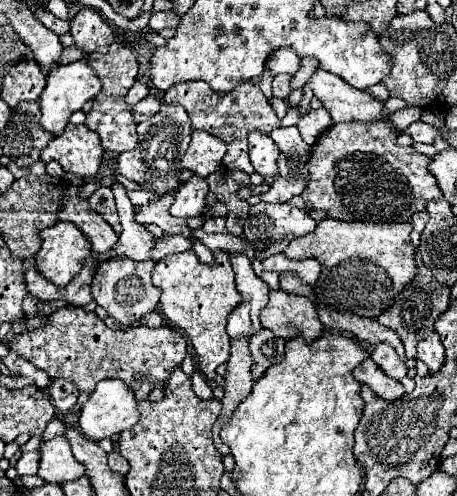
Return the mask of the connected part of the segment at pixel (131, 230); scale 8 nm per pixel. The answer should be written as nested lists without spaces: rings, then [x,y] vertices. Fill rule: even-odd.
[[[113,182],[111,184],[111,192],[115,196],[119,218],[121,218],[121,226],[123,226],[123,232],[119,236],[119,242],[117,242],[115,250],[119,254],[129,256],[131,260],[149,260],[157,238],[145,226],[137,224],[133,220],[133,204],[127,198],[125,186],[119,184],[119,182]]]

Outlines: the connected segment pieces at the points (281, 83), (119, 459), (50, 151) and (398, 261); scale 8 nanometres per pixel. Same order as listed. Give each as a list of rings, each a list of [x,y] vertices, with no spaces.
[[[279,74],[273,78],[273,96],[275,98],[285,98],[291,92],[289,80],[291,80],[291,74]]]
[[[111,452],[109,454],[109,464],[111,464],[111,470],[113,472],[117,472],[117,474],[127,474],[127,470],[129,470],[129,464],[127,464],[127,460],[119,454],[119,452]]]
[[[67,124],[61,136],[55,136],[41,152],[41,160],[47,164],[57,160],[63,170],[79,174],[89,180],[97,174],[103,158],[99,136],[85,124]]]
[[[325,218],[325,220],[321,220],[321,224],[317,224],[317,228],[315,228],[313,234],[291,240],[289,246],[285,248],[285,256],[287,256],[289,260],[303,260],[303,258],[315,258],[315,260],[319,260],[319,264],[321,264],[321,274],[319,274],[317,286],[313,286],[313,294],[315,294],[315,298],[317,298],[321,304],[325,304],[325,306],[329,306],[329,308],[333,308],[333,310],[337,310],[337,312],[351,312],[351,314],[359,314],[359,316],[363,316],[363,318],[377,320],[377,318],[381,316],[381,312],[385,312],[387,308],[393,306],[393,300],[405,290],[405,284],[409,284],[409,280],[413,280],[413,276],[417,276],[417,262],[415,262],[417,256],[415,256],[415,248],[413,248],[413,244],[411,244],[411,238],[409,238],[411,230],[413,230],[413,222],[401,222],[401,224],[371,224],[371,222],[341,222],[341,220]]]

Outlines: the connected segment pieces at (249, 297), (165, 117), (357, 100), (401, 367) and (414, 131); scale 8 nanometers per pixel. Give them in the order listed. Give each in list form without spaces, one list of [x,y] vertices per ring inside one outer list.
[[[229,252],[229,260],[235,270],[235,284],[243,300],[239,308],[233,308],[233,312],[229,314],[227,332],[231,338],[251,336],[261,330],[259,312],[267,304],[269,286],[253,272],[253,266],[243,252]]]
[[[161,104],[161,110],[155,116],[149,116],[145,122],[137,124],[139,142],[133,150],[127,150],[117,156],[117,170],[125,178],[143,184],[145,190],[163,194],[181,186],[181,158],[191,140],[191,124],[189,116],[181,106],[175,104]]]
[[[317,68],[309,78],[307,86],[311,86],[315,98],[319,98],[323,106],[329,110],[333,124],[347,120],[359,120],[359,122],[369,122],[379,118],[387,120],[387,116],[383,116],[381,112],[383,102],[373,100],[367,92],[349,86],[345,80],[341,80],[331,72]]]
[[[377,344],[371,352],[371,358],[393,380],[401,380],[407,376],[407,366],[399,360],[397,352],[389,344]]]
[[[421,120],[413,122],[409,128],[407,128],[407,134],[411,134],[411,138],[415,142],[425,142],[425,144],[433,144],[433,140],[437,138],[437,128],[433,128],[431,124],[425,124]]]

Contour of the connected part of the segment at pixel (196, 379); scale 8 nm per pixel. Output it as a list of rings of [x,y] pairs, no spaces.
[[[195,372],[191,380],[193,380],[193,390],[195,390],[195,394],[197,394],[199,400],[211,400],[211,398],[213,398],[213,392],[211,392],[207,380],[203,378],[203,374]]]

